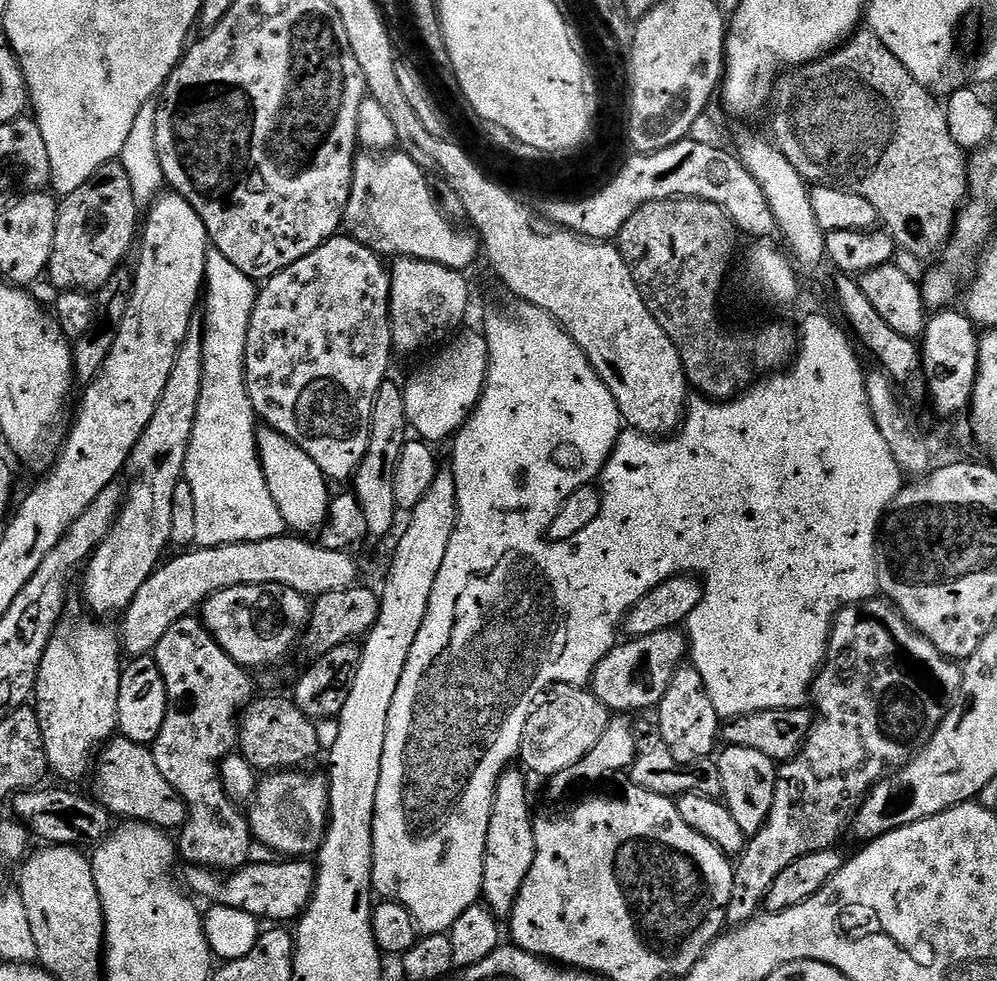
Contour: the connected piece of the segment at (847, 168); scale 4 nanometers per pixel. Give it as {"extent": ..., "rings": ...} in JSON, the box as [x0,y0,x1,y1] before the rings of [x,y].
{"extent":[770,30,970,261],"rings":[[[860,30],[849,36],[840,47],[833,48],[828,55],[791,69],[777,83],[770,101],[770,112],[772,108],[770,139],[779,152],[786,154],[786,158],[790,158],[790,166],[794,166],[794,170],[798,170],[798,174],[802,174],[805,180],[816,186],[828,184],[831,188],[842,188],[846,192],[853,192],[866,198],[866,202],[870,202],[870,206],[878,210],[880,224],[892,237],[897,249],[904,251],[905,248],[910,255],[917,256],[920,260],[931,261],[943,253],[944,246],[948,243],[952,230],[956,226],[956,215],[964,207],[964,202],[970,193],[968,191],[968,156],[960,149],[963,148],[961,141],[957,140],[954,134],[950,134],[945,105],[941,101],[939,104],[928,92],[931,91],[920,84],[918,78],[914,78],[914,74],[910,74],[910,70],[906,70],[906,66],[902,66],[902,62],[898,62],[898,58],[890,54],[890,50],[886,50],[886,46],[882,46],[882,42],[876,35],[870,30]]]}

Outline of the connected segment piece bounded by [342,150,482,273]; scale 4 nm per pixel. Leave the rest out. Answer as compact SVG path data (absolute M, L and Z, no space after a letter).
M399 150L387 154L360 154L354 162L354 178L350 190L350 202L346 202L343 231L362 246L374 250L381 258L407 258L425 260L438 266L446 266L455 272L467 273L468 267L479 257L482 244L471 231L463 232L450 217L443 212L436 201L436 195L429 184L429 173Z

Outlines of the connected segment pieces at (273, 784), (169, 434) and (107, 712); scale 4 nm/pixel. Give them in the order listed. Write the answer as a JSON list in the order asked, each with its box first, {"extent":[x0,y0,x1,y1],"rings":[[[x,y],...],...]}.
[{"extent":[246,770,328,858],"rings":[[[281,770],[267,773],[257,783],[256,793],[246,808],[252,839],[257,845],[265,844],[272,852],[281,852],[284,858],[308,858],[319,852],[320,843],[328,829],[328,781],[323,775],[308,770]]]},{"extent":[83,314,204,618],"rings":[[[197,314],[186,330],[182,346],[178,346],[174,370],[170,370],[166,390],[162,390],[162,398],[158,398],[154,418],[150,418],[128,459],[126,476],[132,479],[132,485],[127,485],[124,505],[107,538],[96,547],[83,569],[87,611],[97,617],[108,618],[104,616],[123,613],[134,594],[142,590],[142,582],[146,582],[165,559],[164,551],[172,544],[170,526],[174,522],[174,490],[178,490],[184,480],[186,454],[194,430],[194,418],[198,414],[198,398],[202,394],[203,345],[204,317]]]},{"extent":[34,611,122,780],"rings":[[[69,611],[57,622],[40,659],[34,689],[34,707],[38,722],[42,726],[48,766],[64,780],[78,780],[87,770],[89,773],[98,749],[113,739],[118,732],[118,686],[122,671],[120,637],[115,627],[107,628],[104,625],[107,623],[97,622],[91,615],[81,612]]]}]

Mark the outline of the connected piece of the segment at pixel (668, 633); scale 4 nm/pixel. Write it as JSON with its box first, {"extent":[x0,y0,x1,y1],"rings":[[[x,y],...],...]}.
{"extent":[590,628,689,714],"rings":[[[675,628],[658,630],[658,634],[646,634],[637,640],[625,639],[617,643],[606,654],[606,658],[602,658],[602,662],[598,662],[590,681],[590,691],[612,714],[633,714],[632,712],[640,712],[643,708],[655,709],[689,652],[687,635]]]}

